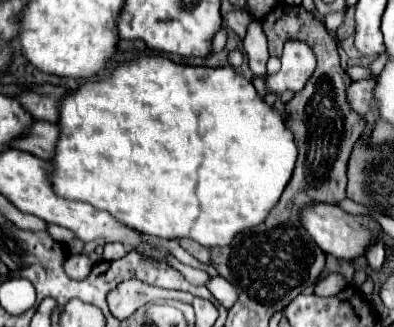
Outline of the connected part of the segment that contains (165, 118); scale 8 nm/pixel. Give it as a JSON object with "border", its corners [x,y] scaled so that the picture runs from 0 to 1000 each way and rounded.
{"border":[[[355,171],[340,183],[299,190],[284,226],[269,245],[234,245],[193,275],[173,275],[147,312],[147,391],[152,422],[142,434],[137,477],[127,489],[127,563],[137,587],[173,612],[208,612],[234,624],[249,642],[279,648],[299,679],[401,728],[462,728],[477,722],[513,752],[579,752],[589,722],[609,703],[660,685],[685,636],[706,618],[721,569],[731,563],[746,495],[751,495],[751,440],[736,404],[716,379],[716,349],[701,330],[685,330],[645,275],[645,263],[619,245],[594,208],[523,208],[523,202],[467,202],[447,196],[411,171]]]}

